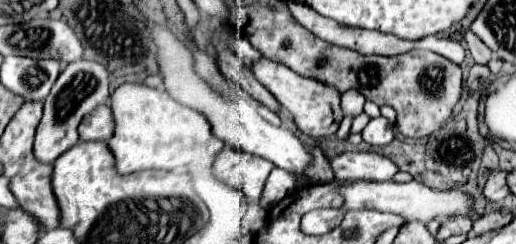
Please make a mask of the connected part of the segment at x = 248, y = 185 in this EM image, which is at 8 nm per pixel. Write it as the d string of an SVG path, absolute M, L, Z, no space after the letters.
M225 145L215 159L213 175L219 181L239 189L249 201L259 201L263 185L273 167L275 165L263 157Z

